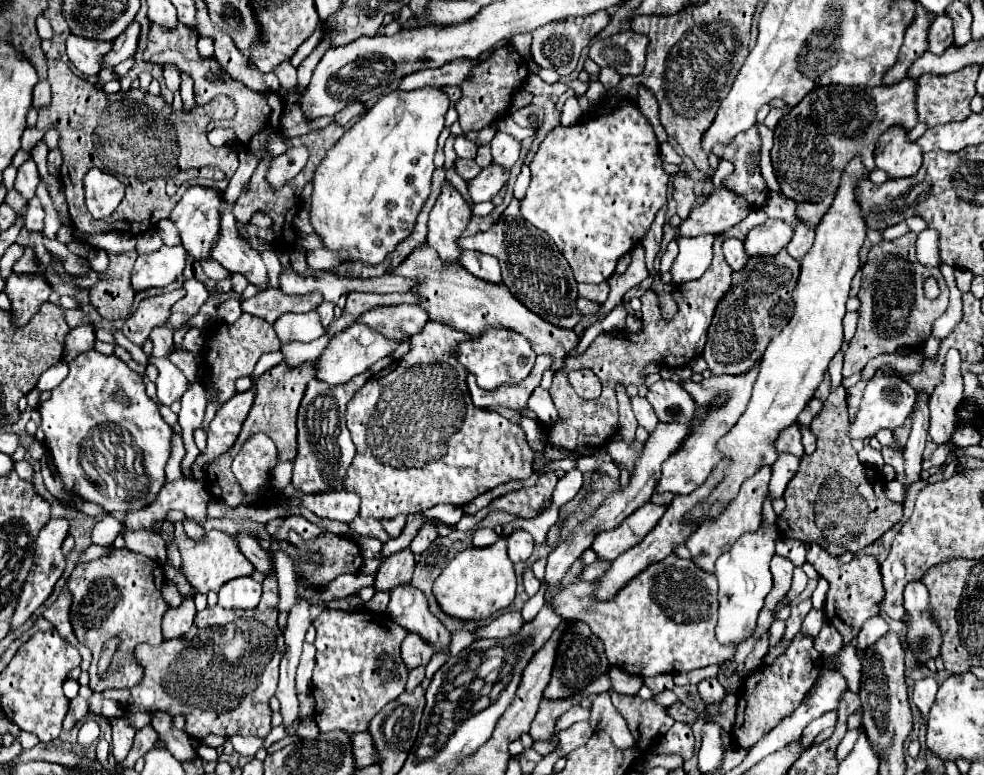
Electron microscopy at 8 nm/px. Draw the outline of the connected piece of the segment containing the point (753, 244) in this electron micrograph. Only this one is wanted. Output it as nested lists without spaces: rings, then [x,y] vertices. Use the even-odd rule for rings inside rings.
[[[766,220],[762,226],[750,230],[744,240],[744,248],[750,256],[774,256],[778,254],[792,238],[792,228],[784,220]]]

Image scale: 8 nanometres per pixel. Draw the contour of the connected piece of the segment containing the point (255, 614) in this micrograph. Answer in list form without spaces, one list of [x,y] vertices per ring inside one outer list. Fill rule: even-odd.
[[[276,576],[264,580],[264,596],[254,610],[226,610],[222,606],[212,606],[196,614],[192,630],[176,640],[164,640],[160,646],[138,644],[134,648],[136,662],[144,668],[144,676],[138,686],[124,690],[106,690],[102,696],[120,702],[124,710],[130,712],[156,712],[166,710],[170,714],[186,716],[186,732],[202,740],[208,734],[218,734],[224,738],[240,736],[258,736],[266,738],[272,730],[272,710],[270,698],[276,692],[278,684],[278,664],[282,660],[284,638],[278,628],[278,586]],[[224,642],[232,642],[232,650],[224,654]]]

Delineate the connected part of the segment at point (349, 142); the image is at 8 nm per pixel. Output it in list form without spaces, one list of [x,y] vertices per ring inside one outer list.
[[[424,86],[422,90],[392,90],[380,98],[326,154],[314,174],[310,220],[316,234],[322,236],[324,248],[338,250],[344,260],[378,264],[414,230],[416,216],[430,194],[430,178],[434,172],[436,140],[444,128],[444,116],[450,98],[442,86]]]

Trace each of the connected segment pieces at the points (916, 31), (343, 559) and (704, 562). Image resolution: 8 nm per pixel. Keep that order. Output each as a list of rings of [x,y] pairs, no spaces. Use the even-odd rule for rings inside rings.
[[[922,4],[916,6],[916,16],[914,22],[906,28],[904,34],[904,44],[900,48],[898,54],[898,62],[886,72],[884,76],[884,84],[894,84],[900,82],[906,76],[906,70],[910,68],[910,64],[922,56],[926,52],[926,42],[928,42],[928,30],[930,30],[930,22],[934,20],[932,12],[928,12]]]
[[[290,531],[289,537],[293,544],[300,546],[302,550],[322,552],[324,564],[318,574],[312,576],[312,584],[316,588],[324,588],[330,580],[334,580],[340,574],[356,574],[362,568],[362,554],[356,542],[344,538],[344,536],[326,533],[314,540],[303,540],[296,532]]]
[[[762,466],[762,470],[758,470],[758,474],[754,474],[754,478],[748,478],[742,484],[742,490],[738,492],[738,496],[734,498],[734,502],[730,502],[730,506],[726,506],[726,510],[718,516],[712,518],[710,522],[704,522],[688,540],[686,546],[692,552],[692,560],[702,566],[704,570],[712,572],[714,570],[714,562],[716,558],[730,550],[730,546],[744,534],[744,532],[754,532],[758,530],[760,522],[762,522],[762,502],[768,496],[768,484],[770,484],[770,476],[772,476],[772,468],[770,466]]]

